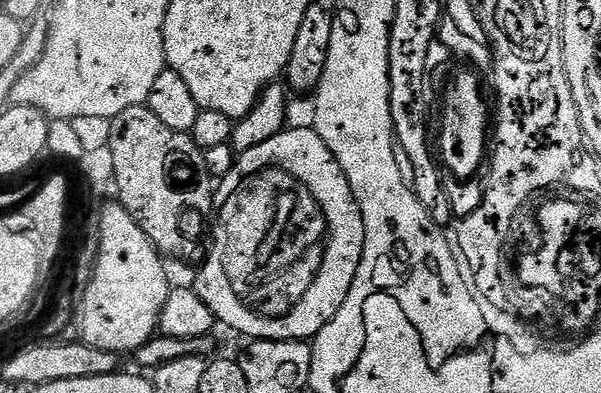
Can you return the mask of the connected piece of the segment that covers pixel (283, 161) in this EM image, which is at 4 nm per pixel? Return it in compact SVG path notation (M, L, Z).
M287 127L277 132L268 142L260 142L260 146L252 146L252 150L241 153L235 159L232 170L217 185L214 194L214 207L216 215L212 220L212 232L214 228L214 245L210 248L210 257L206 265L198 272L198 277L192 281L192 287L198 293L198 297L212 310L215 321L219 325L227 324L234 332L242 336L250 336L251 341L255 340L301 340L303 342L313 341L332 318L344 306L344 298L348 298L348 290L352 290L352 282L356 278L356 270L360 270L360 262L364 254L364 218L360 214L360 206L352 194L352 186L348 186L348 178L344 170L340 170L340 162L324 146L313 127L306 128Z

